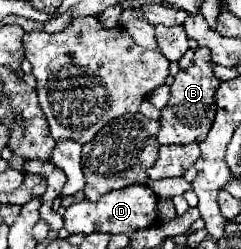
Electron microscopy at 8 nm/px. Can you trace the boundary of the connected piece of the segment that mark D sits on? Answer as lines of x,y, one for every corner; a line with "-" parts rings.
130,185
118,191
102,195
98,201
80,201
66,207
64,227
68,233
134,233
134,230
145,229
158,223
156,215
156,193
148,185

